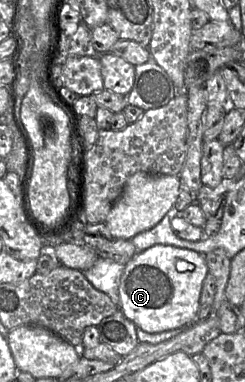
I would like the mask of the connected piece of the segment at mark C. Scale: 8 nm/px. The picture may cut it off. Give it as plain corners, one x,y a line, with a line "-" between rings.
156,244
137,252
125,265
119,282
119,308
136,327
148,333
186,328
196,321
202,284
208,273
205,255

